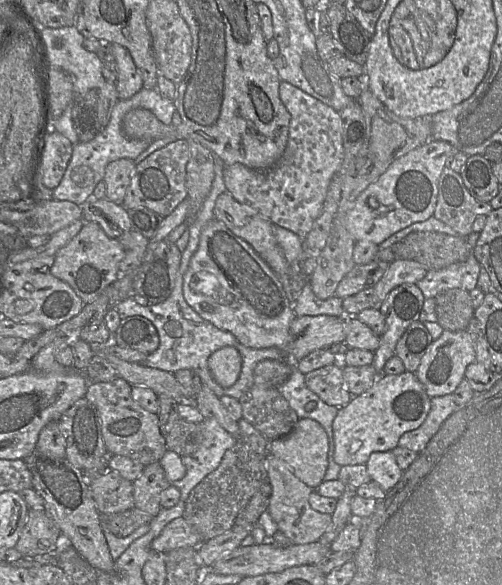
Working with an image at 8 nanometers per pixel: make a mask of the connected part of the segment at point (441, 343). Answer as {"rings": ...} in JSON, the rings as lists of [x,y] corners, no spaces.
{"rings":[[[444,330],[441,336],[430,344],[415,374],[430,398],[453,394],[465,379],[465,371],[474,362],[475,357],[473,342],[467,330]]]}

